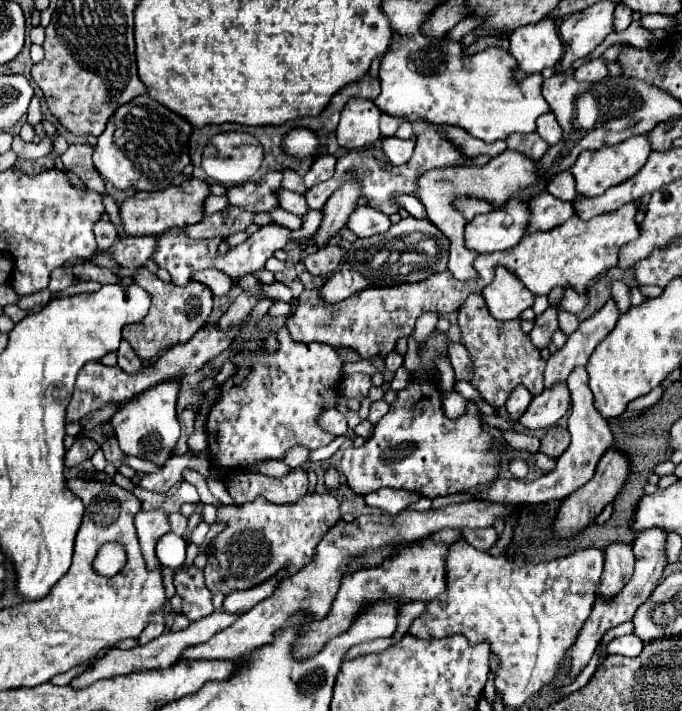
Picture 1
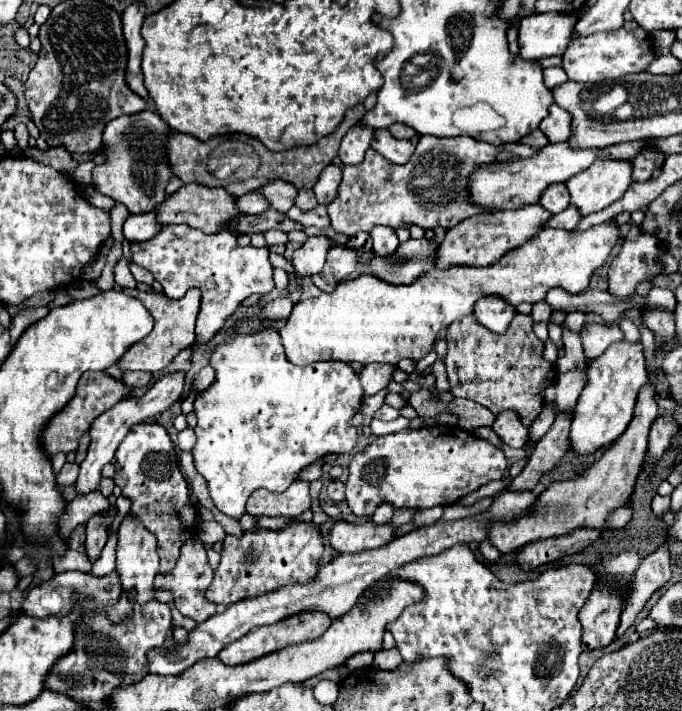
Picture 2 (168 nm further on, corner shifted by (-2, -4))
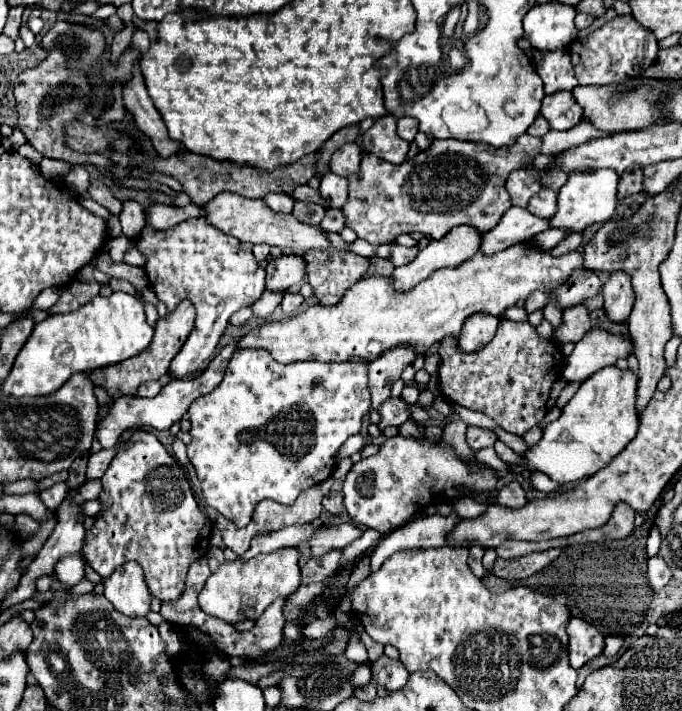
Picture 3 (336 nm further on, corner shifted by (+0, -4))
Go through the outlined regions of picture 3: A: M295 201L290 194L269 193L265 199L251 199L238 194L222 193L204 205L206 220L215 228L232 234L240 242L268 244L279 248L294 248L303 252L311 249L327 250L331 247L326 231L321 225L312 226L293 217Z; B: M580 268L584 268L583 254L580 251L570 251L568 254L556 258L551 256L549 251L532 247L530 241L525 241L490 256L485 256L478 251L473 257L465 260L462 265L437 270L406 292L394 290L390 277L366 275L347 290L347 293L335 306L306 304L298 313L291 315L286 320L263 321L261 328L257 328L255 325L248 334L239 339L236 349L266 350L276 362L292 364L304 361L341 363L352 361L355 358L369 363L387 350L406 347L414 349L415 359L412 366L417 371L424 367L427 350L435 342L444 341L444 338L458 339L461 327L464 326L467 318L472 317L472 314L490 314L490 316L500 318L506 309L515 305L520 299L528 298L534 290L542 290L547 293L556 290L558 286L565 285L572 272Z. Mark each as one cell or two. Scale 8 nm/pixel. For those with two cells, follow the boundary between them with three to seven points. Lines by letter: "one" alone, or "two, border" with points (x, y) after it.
A: two, border (264, 199), (264, 203), (270, 209), (281, 213), (292, 213)
B: one

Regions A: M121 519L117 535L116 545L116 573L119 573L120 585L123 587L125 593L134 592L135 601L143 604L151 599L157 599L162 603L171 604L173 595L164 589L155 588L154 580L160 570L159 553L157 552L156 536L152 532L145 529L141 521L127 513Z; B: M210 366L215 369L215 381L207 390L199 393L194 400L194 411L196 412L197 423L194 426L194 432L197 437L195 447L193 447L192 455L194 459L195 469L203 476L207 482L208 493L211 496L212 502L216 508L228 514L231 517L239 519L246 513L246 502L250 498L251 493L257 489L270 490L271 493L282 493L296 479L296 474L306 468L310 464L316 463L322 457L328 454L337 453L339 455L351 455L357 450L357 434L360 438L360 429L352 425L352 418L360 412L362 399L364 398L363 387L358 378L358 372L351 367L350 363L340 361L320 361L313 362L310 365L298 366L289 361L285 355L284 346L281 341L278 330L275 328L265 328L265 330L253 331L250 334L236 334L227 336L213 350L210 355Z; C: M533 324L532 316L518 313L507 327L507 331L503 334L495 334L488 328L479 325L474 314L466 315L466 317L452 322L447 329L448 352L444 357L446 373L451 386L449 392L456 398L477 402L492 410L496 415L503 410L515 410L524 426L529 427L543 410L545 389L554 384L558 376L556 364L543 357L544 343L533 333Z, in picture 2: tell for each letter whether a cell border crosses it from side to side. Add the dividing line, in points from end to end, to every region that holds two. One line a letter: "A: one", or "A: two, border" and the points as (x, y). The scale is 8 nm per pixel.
A: one
B: one
C: one

